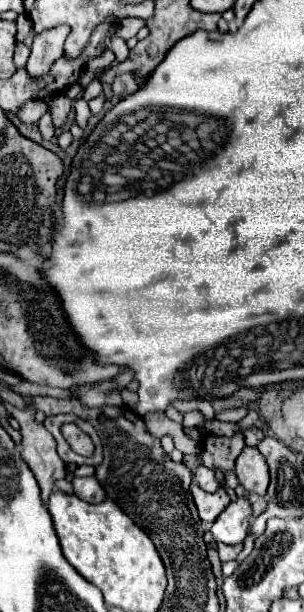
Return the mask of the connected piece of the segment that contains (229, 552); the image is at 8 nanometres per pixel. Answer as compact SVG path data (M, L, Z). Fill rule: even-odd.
M219 543L217 545L217 551L219 551L219 559L225 563L225 561L231 561L239 555L239 551L243 549L243 543L237 543L237 545L225 545L225 543Z

